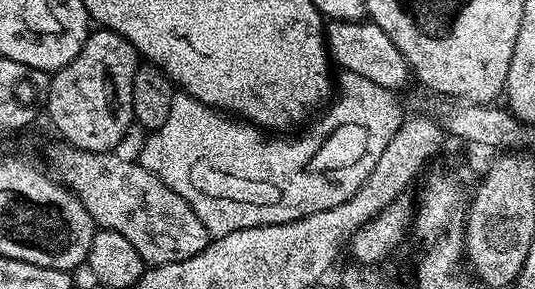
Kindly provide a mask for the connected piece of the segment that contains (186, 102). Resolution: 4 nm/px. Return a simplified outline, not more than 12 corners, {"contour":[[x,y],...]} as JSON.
{"contour":[[342,71],[293,137],[175,94],[137,162],[214,237],[344,205],[404,112]]}

